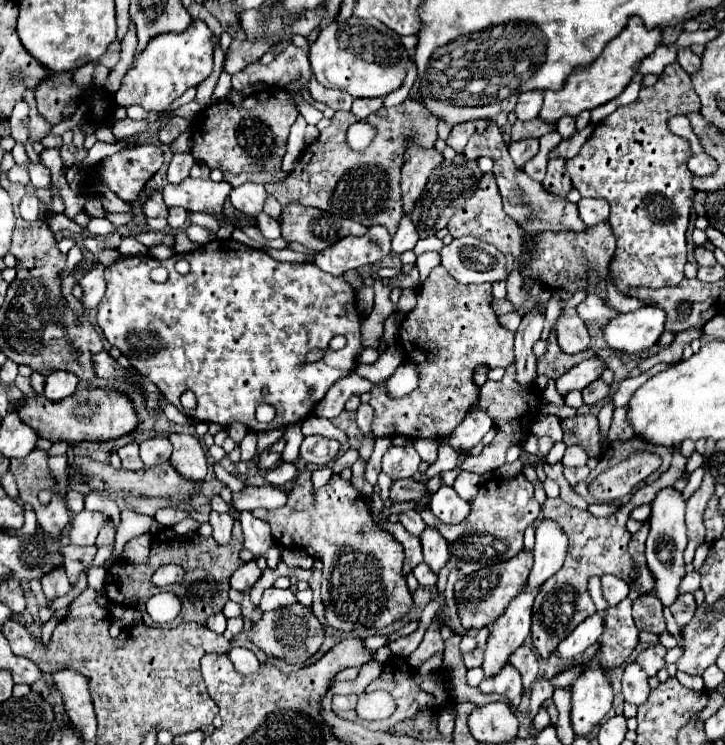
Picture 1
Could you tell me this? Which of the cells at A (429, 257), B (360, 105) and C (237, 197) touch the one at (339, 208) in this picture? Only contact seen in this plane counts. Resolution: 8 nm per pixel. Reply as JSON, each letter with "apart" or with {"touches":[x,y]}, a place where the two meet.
{"A":"apart","B":{"touches":[374,112]},"C":{"touches":[265,190]}}

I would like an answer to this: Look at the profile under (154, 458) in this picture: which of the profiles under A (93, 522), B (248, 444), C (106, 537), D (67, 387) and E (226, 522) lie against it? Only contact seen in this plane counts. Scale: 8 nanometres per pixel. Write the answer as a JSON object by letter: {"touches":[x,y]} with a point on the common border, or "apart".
{"A":"apart","B":"apart","C":"apart","D":"apart","E":"apart"}

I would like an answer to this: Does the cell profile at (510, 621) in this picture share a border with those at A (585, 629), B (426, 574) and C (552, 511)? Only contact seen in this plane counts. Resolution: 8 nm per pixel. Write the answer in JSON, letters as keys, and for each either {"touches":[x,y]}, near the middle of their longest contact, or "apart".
{"A":"apart","B":"apart","C":{"touches":[532,612]}}

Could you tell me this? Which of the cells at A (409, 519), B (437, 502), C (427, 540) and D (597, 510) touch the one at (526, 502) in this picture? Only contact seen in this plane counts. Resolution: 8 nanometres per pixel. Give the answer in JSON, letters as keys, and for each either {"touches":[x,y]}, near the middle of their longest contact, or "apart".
{"A":{"touches":[422,519]},"B":{"touches":[446,522]},"C":{"touches":[443,538]},"D":"apart"}

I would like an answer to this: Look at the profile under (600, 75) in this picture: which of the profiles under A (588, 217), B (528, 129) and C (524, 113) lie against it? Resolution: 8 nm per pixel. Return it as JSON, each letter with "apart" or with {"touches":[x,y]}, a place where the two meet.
{"A":"apart","B":{"touches":[545,122]},"C":{"touches":[541,105]}}

